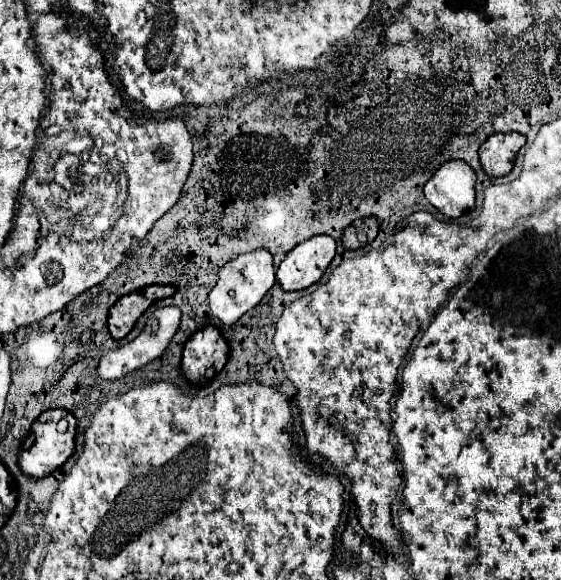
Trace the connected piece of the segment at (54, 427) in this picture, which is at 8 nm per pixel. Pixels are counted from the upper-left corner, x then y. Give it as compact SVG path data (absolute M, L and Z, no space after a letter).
M46 409L30 427L28 435L24 437L18 453L18 465L24 475L32 479L40 479L56 471L66 459L74 453L74 437L76 437L76 419L72 413L64 409Z

